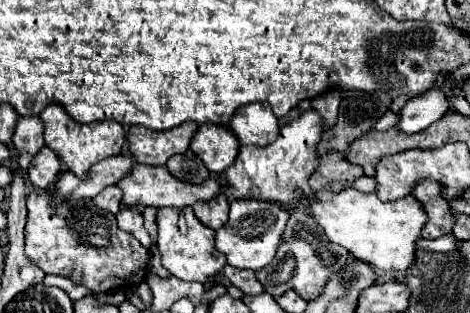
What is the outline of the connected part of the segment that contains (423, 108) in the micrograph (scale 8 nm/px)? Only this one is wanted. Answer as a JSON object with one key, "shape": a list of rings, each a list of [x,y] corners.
{"shape":[[[433,86],[427,92],[411,98],[405,104],[405,108],[399,112],[401,120],[399,120],[397,128],[405,134],[421,132],[421,130],[429,128],[433,122],[437,122],[439,118],[443,118],[449,110],[451,110],[451,106],[449,106],[445,92],[437,86]]]}

